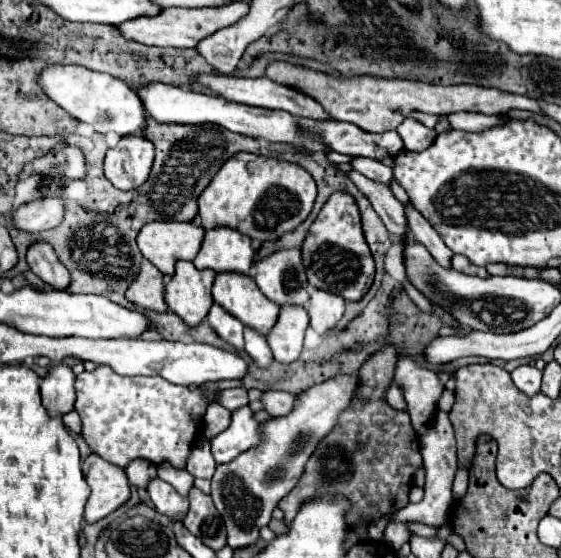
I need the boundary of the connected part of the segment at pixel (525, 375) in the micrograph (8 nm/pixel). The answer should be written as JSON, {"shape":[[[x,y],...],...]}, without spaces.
{"shape":[[[523,364],[523,366],[519,366],[519,368],[515,368],[515,370],[511,372],[511,378],[513,378],[515,386],[517,386],[521,392],[525,392],[525,394],[529,394],[529,396],[533,396],[533,394],[539,392],[541,372],[539,372],[535,366]]]}

